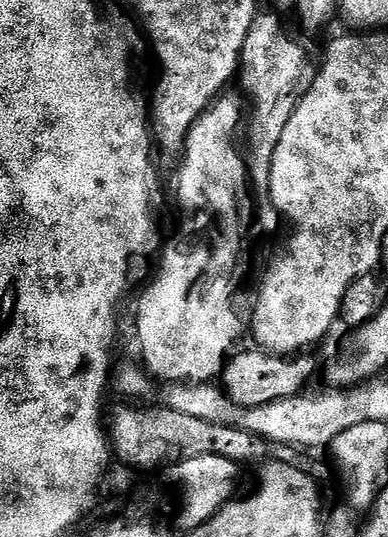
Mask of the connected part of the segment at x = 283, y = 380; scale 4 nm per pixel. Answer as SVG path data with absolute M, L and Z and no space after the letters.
M252 348L246 354L234 353L228 359L227 369L224 371L224 389L229 399L238 408L250 406L266 406L284 398L296 398L301 390L313 378L317 370L317 362L312 358L312 353L298 352L292 356L271 354L260 348Z

